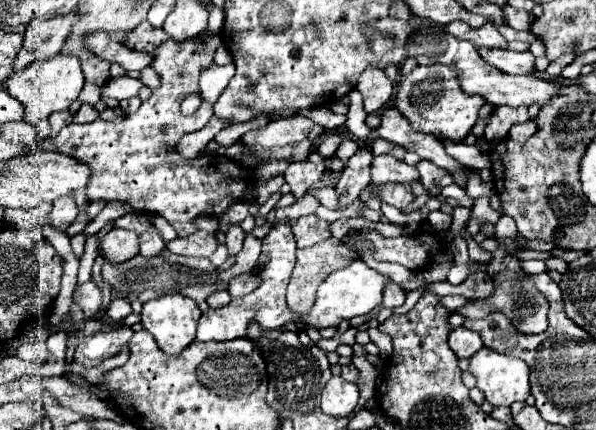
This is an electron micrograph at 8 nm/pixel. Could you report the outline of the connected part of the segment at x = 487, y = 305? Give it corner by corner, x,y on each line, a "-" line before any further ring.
504,240
502,246
492,252
492,262
488,266
488,274
496,280
496,282
502,282
498,286
498,290
490,296
490,300
470,300
466,302
462,308
458,308
456,312
464,318
470,318
470,320
476,320
476,318
484,318
488,312
494,312
494,310
500,310
504,312
512,324
516,326
518,332
524,332
524,334
538,334
538,332
544,332
548,328
548,320
546,320
546,312
548,312
548,300
536,292
536,288
522,280
524,278
524,272
520,268
520,260
514,258
510,252
512,250
522,250
522,246
518,246
514,240

